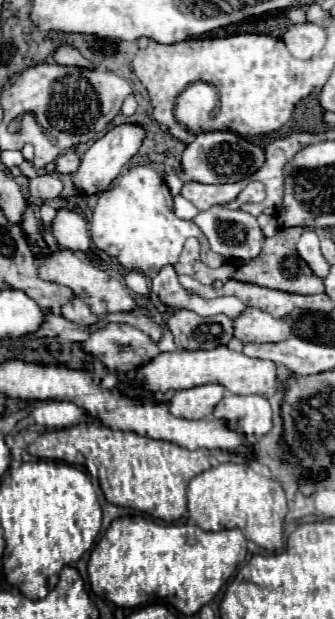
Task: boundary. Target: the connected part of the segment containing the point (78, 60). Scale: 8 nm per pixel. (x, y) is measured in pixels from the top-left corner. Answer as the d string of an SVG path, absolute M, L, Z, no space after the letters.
M61 45L53 51L53 59L55 63L61 65L75 65L75 67L91 67L91 63L77 51L77 47L73 45Z

